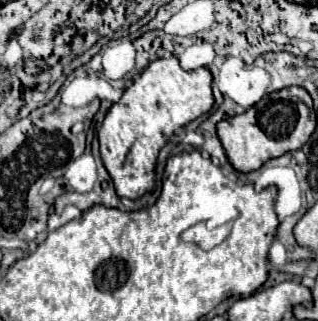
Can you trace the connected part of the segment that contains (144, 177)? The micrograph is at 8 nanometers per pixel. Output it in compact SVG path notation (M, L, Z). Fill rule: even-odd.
M177 57L155 59L123 93L123 97L111 105L105 121L99 129L101 159L113 179L119 197L139 199L153 189L155 161L161 147L169 137L193 119L209 113L213 107L211 71L205 67L185 71Z

